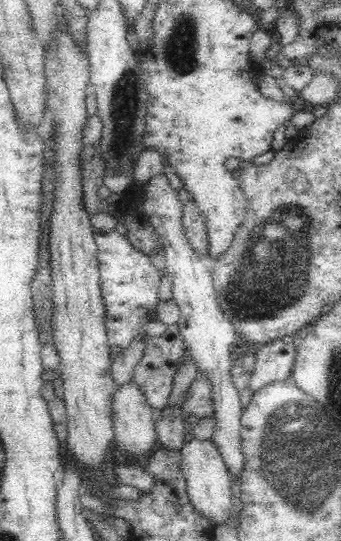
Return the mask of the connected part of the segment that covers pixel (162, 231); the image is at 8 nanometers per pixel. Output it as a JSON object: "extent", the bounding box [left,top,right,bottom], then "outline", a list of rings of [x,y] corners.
{"extent":[142,174,244,481],"outline":[[[165,174],[155,175],[146,181],[142,193],[142,210],[162,241],[166,259],[165,272],[172,281],[172,298],[180,311],[178,321],[180,335],[195,361],[199,377],[205,377],[211,382],[212,417],[215,419],[215,425],[210,439],[227,464],[231,481],[235,479],[241,481],[244,455],[240,419],[243,408],[239,402],[240,393],[234,386],[233,376],[230,374],[240,342],[235,326],[225,317],[217,302],[209,261],[197,254],[197,250],[189,244],[189,238],[185,236],[183,207]]]}

